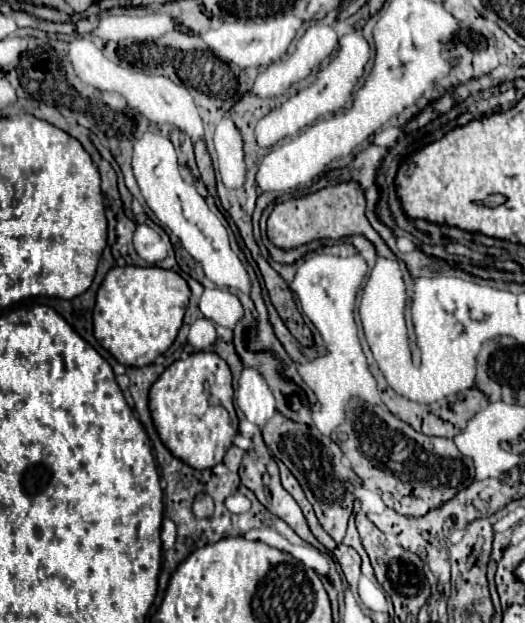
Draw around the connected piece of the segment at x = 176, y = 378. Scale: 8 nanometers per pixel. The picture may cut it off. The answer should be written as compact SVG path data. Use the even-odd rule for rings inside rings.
M206 351L174 361L150 389L150 411L162 443L174 457L198 471L218 465L238 433L228 363L220 355Z

